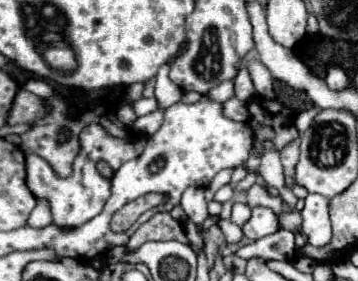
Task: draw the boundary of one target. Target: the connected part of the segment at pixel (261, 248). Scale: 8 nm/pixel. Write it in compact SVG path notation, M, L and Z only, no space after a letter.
M280 229L272 233L270 237L262 237L250 245L240 247L238 257L252 259L252 257L262 257L262 259L292 259L294 257L294 241L288 241L288 231Z

